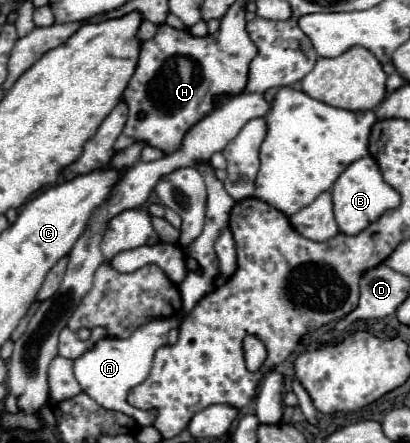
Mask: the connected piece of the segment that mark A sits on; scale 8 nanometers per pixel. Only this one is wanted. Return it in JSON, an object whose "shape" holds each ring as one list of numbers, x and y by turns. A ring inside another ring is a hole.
{"shape":[[177,317,153,319,149,323,143,323,129,339,105,337,101,341,97,341,93,349,89,349,79,359,75,359,75,379,79,381,81,389,91,399,95,399,101,407,113,409,113,411,121,411,125,415,131,415,141,427,153,425,153,421,157,417,157,411,141,411,141,409,135,409,133,405,127,403,127,395,129,395,129,391,135,385,139,385,139,383,145,381,145,377,149,375,149,369,151,369,155,351,159,347,167,345,167,333,173,327,179,327]]}

